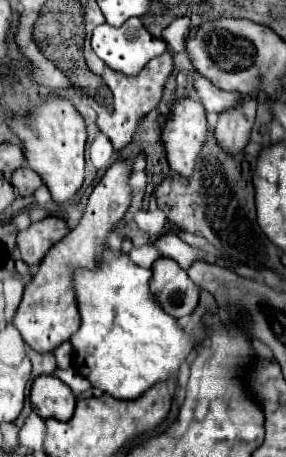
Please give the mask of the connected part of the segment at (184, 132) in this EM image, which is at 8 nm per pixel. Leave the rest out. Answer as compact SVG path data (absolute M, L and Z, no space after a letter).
M194 99L178 101L162 133L166 159L172 173L182 177L194 175L194 165L206 141L206 133L208 125L204 107Z

